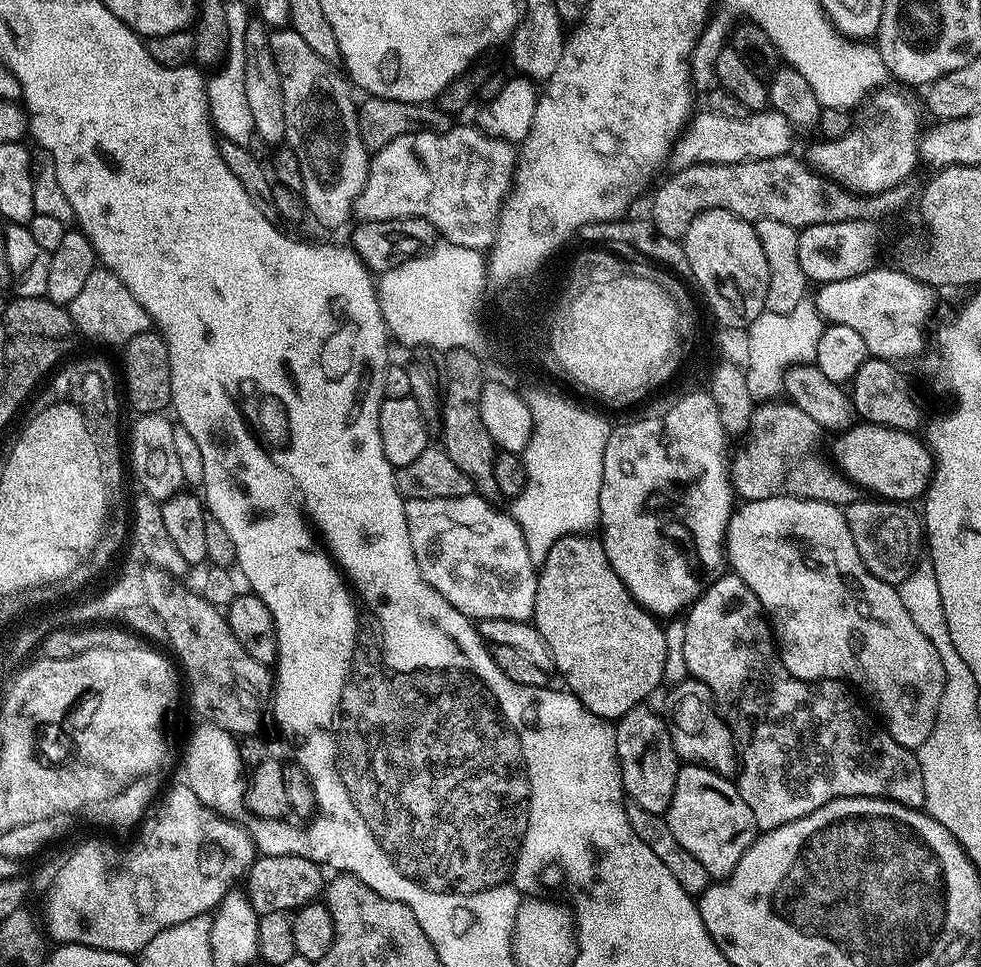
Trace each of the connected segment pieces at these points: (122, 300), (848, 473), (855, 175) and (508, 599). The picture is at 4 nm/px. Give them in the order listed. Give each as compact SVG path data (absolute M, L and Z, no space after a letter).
M98 266L90 274L90 279L82 285L82 291L74 297L74 302L66 305L72 316L72 326L77 333L89 336L92 340L101 340L104 344L123 346L130 338L138 338L138 334L149 331L153 327L147 310L140 305L138 298L120 281L118 274L108 268Z
M856 422L837 436L840 437L832 444L832 456L845 481L853 480L873 497L897 502L919 501L928 491L934 461L927 443L921 437L919 440L919 435L881 424Z
M881 86L869 92L855 109L852 125L837 140L821 139L809 150L806 160L817 171L829 174L837 183L857 194L889 192L909 179L922 156L920 112L908 96Z
M479 494L459 496L458 498L430 498L429 500L408 500L406 510L406 526L410 532L410 546L414 548L414 558L418 558L418 566L460 613L473 622L484 619L510 619L531 621L536 597L537 565L530 558L530 550L526 550L526 538L518 526L518 522L507 511L499 512L495 503L489 502Z

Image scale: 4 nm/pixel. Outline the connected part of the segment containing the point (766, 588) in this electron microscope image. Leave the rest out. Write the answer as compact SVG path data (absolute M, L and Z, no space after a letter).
M783 496L782 498L762 498L761 500L746 500L743 501L733 511L730 522L728 523L728 529L724 535L724 551L726 553L726 564L729 569L735 575L742 578L742 582L746 582L746 586L750 586L750 590L754 590L754 594L758 598L758 602L764 607L764 611L770 621L770 627L774 633L774 639L778 645L778 655L780 661L786 666L786 670L790 670L790 674L794 678L799 680L807 680L809 682L819 682L821 680L838 680L841 682L847 682L853 689L861 688L866 695L872 699L874 707L880 711L879 719L882 721L883 727L888 729L888 732L894 739L896 739L902 747L909 750L919 750L925 742L930 738L932 731L936 726L936 715L938 714L938 702L942 702L942 694L944 693L944 671L942 670L942 658L938 658L938 650L934 650L934 646L931 645L930 638L926 638L926 635L922 634L921 630L918 630L918 626L914 624L910 614L906 612L906 607L902 604L902 598L899 597L897 589L891 584L887 584L882 578L878 578L874 574L870 574L870 570L866 566L866 562L862 562L862 554L858 554L858 546L854 546L854 534L850 534L850 526L846 522L843 511L835 504L827 504L826 502L818 502L817 500L803 500L802 498L790 498L789 496Z

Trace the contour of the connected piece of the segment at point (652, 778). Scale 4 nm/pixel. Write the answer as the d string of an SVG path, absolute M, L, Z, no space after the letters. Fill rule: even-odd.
M648 706L630 710L615 721L616 757L620 760L620 773L627 799L650 810L650 814L664 816L676 789L676 775L682 761L674 750L672 735L659 711L651 712Z

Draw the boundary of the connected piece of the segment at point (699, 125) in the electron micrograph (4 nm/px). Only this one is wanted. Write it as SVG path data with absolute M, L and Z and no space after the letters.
M707 110L698 112L689 119L670 152L670 160L677 164L677 169L689 168L693 164L741 164L744 160L765 160L786 156L793 151L794 129L792 123L782 118L782 114L765 110L739 120L722 118L722 114Z

